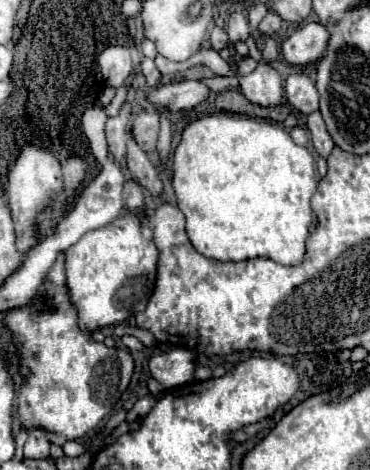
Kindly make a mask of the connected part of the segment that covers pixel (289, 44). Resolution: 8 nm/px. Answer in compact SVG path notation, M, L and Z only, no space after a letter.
M306 23L282 43L282 57L290 65L306 65L324 55L328 31L320 23Z

